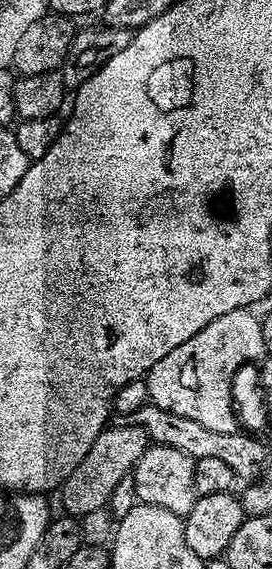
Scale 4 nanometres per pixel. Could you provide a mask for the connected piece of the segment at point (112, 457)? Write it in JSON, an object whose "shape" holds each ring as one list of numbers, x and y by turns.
{"shape":[[126,423,120,425,118,429,113,429,114,427,104,429,99,439,91,443,91,451,83,455,79,467,75,467,75,471,71,471,71,475,62,483,59,496,61,496,61,505,65,508,62,510,66,514,80,519,87,515,87,511,106,508,111,499,111,491,115,491,119,479,130,476,135,463,139,463,139,455,143,455,143,451,151,443,149,435,147,431,137,428,136,425]]}

